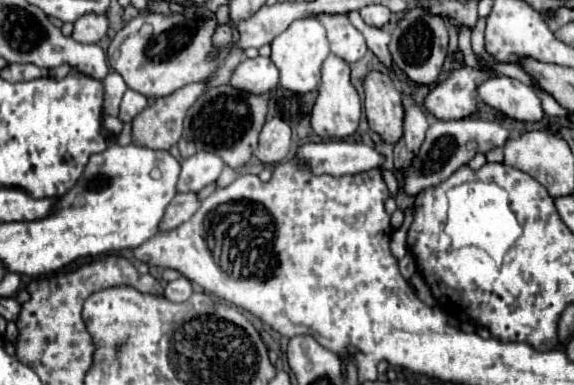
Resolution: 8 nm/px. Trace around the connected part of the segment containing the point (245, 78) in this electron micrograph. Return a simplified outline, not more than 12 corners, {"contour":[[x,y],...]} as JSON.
{"contour":[[270,57],[244,59],[230,85],[262,95],[278,85]]}

